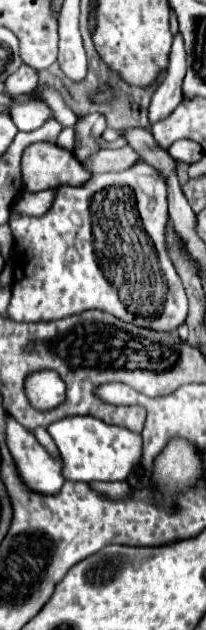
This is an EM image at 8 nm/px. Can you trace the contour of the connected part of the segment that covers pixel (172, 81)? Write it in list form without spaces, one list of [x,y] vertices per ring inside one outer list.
[[[178,32],[172,42],[172,50],[168,56],[168,66],[164,72],[164,80],[156,88],[150,104],[150,122],[162,120],[164,116],[170,116],[172,108],[180,104],[182,98],[182,80],[186,74],[186,48],[182,34]]]

